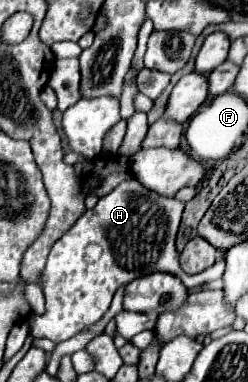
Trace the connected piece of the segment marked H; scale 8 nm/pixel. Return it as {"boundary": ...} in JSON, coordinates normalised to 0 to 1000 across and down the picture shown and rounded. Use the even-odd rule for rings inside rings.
{"boundary":[[[540,466],[484,476],[444,508],[411,513],[371,550],[339,550],[339,560],[306,576],[306,586],[210,644],[210,660],[194,665],[194,686],[153,723],[153,743],[185,775],[185,817],[129,843],[137,885],[202,885],[226,901],[250,890],[298,885],[339,859],[411,838],[411,827],[444,806],[452,775],[476,749],[516,743],[540,728],[565,728],[565,723],[589,723],[589,717],[637,712],[637,707],[726,723],[734,738],[750,738],[750,749],[766,759],[823,738],[887,730],[907,707],[903,681],[875,681],[859,696],[790,720],[734,712],[734,702],[718,691],[718,660],[702,649],[734,550],[742,550],[734,529],[718,529],[702,518],[661,518],[613,497],[589,497]],[[403,654],[411,654],[411,670],[395,681],[379,681],[379,665],[403,665]]]}

